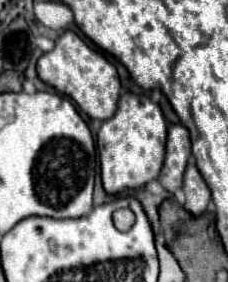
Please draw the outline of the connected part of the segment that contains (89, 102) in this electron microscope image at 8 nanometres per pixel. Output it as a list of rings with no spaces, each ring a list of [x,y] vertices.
[[[65,30],[57,38],[55,48],[45,52],[39,58],[37,74],[45,84],[53,86],[57,92],[67,94],[78,109],[87,114],[89,118],[107,120],[115,114],[117,100],[119,100],[119,90],[121,90],[119,74],[117,74],[115,66],[99,50],[91,48],[73,30]]]

